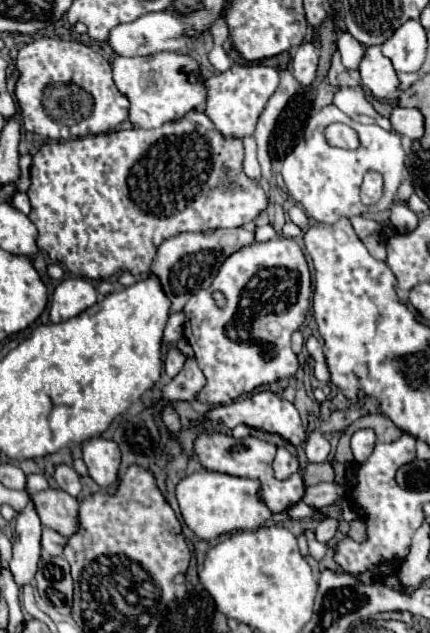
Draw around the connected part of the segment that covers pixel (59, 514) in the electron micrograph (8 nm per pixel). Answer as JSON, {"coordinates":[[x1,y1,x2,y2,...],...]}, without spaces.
{"coordinates":[[46,489,30,497,34,499,44,527,50,527,64,537,72,537,80,531,78,501,74,497,66,495,62,489]]}

